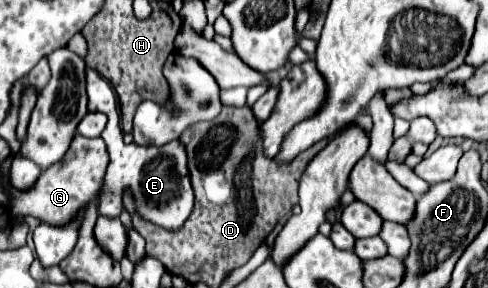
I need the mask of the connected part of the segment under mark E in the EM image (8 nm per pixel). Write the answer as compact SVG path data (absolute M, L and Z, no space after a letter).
M87 68L87 94L89 94L89 110L107 114L109 122L101 134L109 152L109 166L103 178L103 194L99 194L99 212L109 218L119 218L123 212L121 194L125 188L133 190L137 212L167 230L177 230L189 218L193 210L193 188L187 172L187 156L183 144L177 140L165 146L137 146L123 142L123 130L119 126L119 112L115 102L115 92L95 70Z

